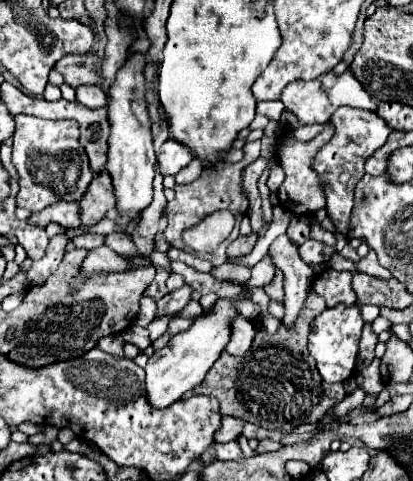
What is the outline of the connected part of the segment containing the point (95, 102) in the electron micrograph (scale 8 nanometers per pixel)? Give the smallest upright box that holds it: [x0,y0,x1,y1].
[75,85,107,107]

